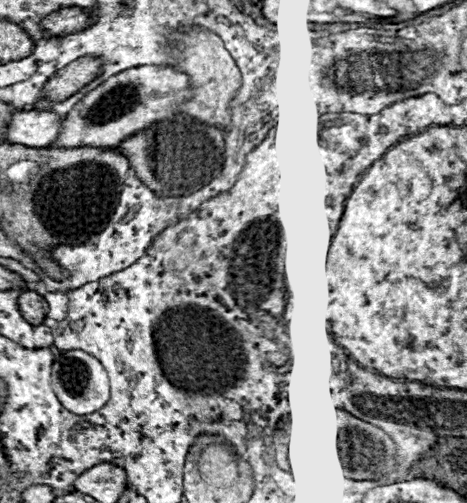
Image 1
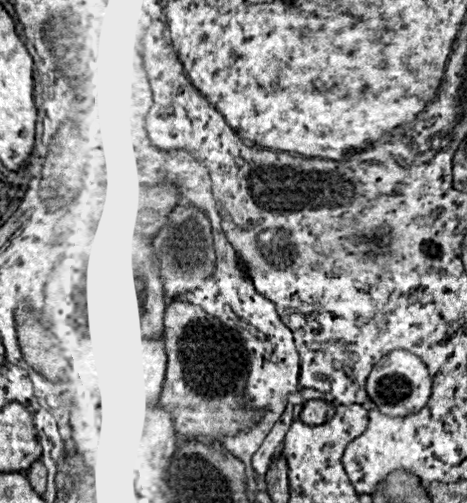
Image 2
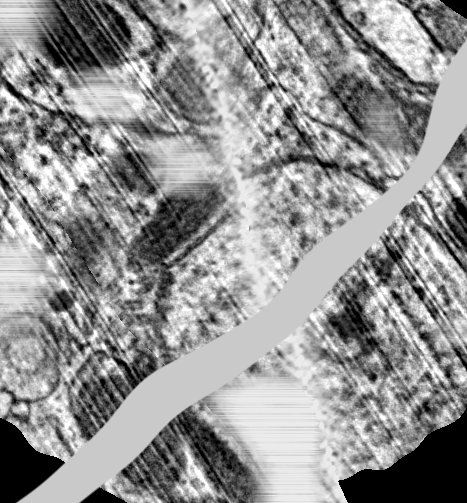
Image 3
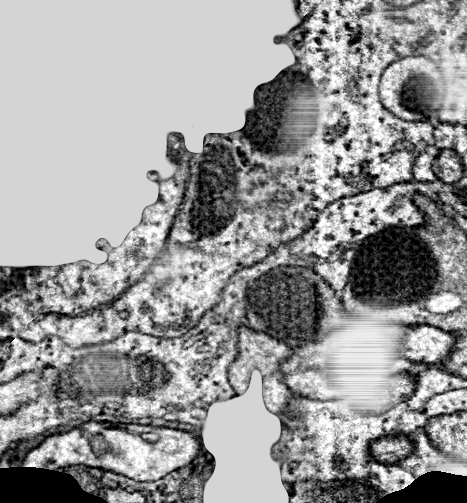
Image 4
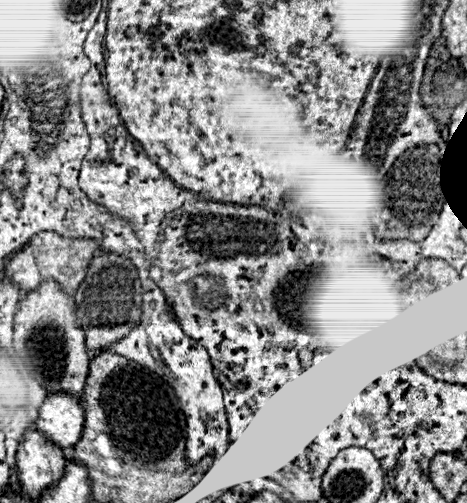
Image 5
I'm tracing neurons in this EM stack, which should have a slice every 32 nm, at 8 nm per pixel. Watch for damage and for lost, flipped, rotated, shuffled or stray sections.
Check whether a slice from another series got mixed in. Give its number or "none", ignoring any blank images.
none

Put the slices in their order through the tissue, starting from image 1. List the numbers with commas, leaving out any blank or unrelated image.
1, 4, 5, 3, 2

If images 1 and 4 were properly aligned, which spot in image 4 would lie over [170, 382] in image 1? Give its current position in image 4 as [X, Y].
[309, 80]

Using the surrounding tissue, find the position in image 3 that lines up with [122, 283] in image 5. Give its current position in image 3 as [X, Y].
[199, 100]

